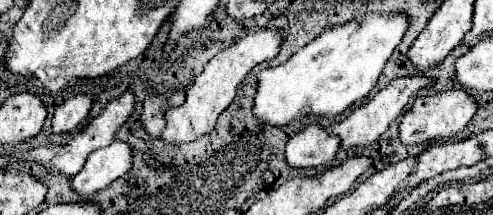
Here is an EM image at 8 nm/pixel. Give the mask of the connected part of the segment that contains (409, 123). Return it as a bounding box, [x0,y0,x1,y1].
[399,89,477,145]

